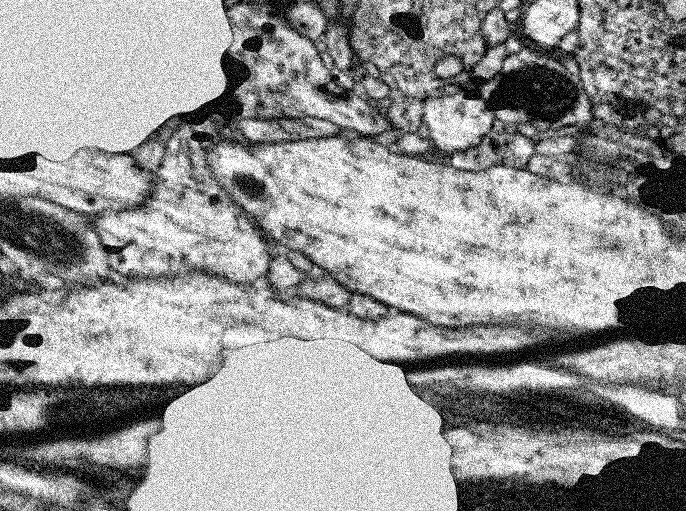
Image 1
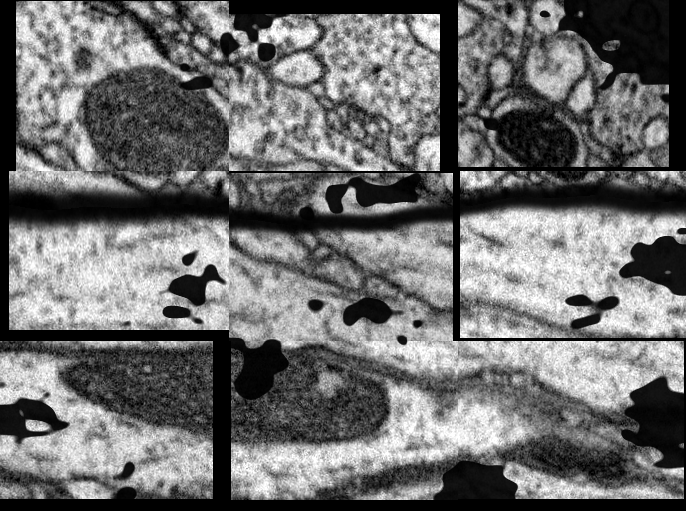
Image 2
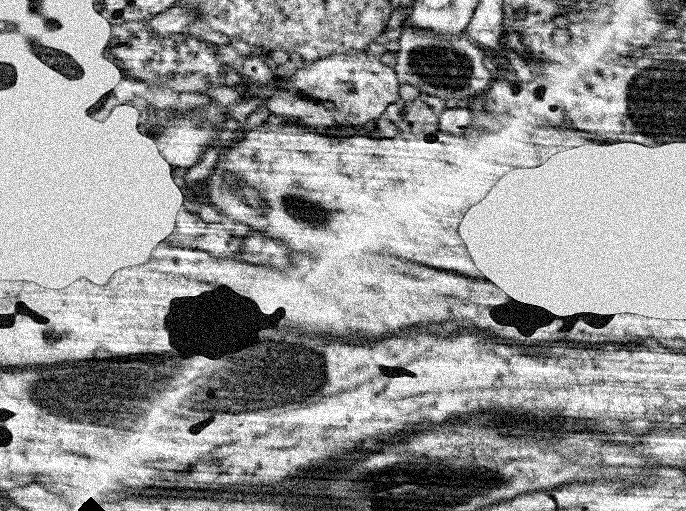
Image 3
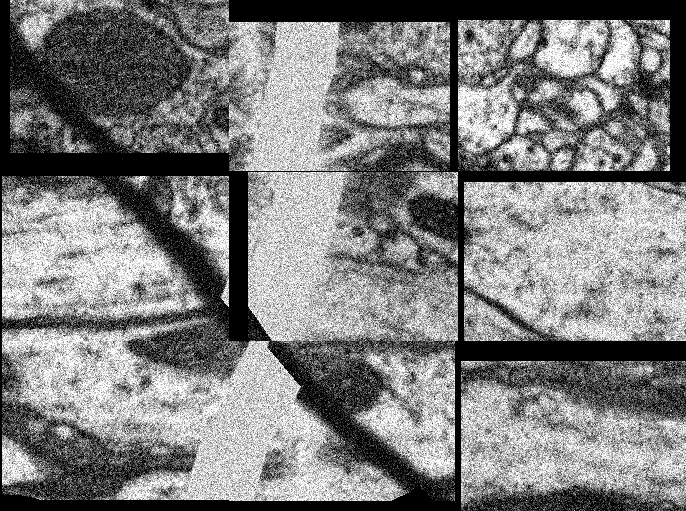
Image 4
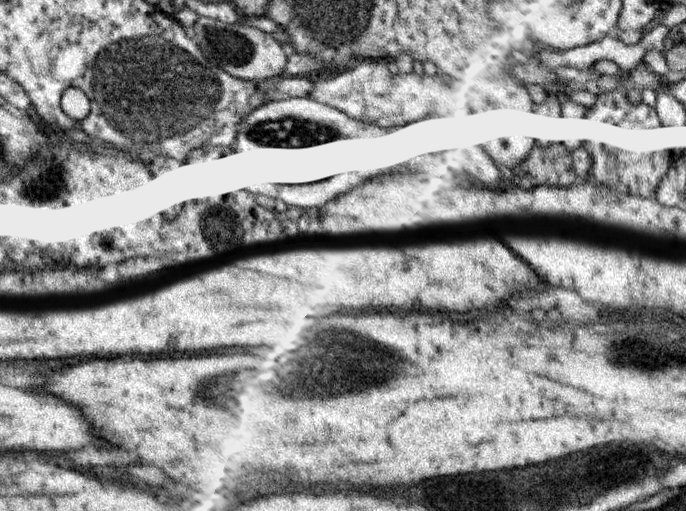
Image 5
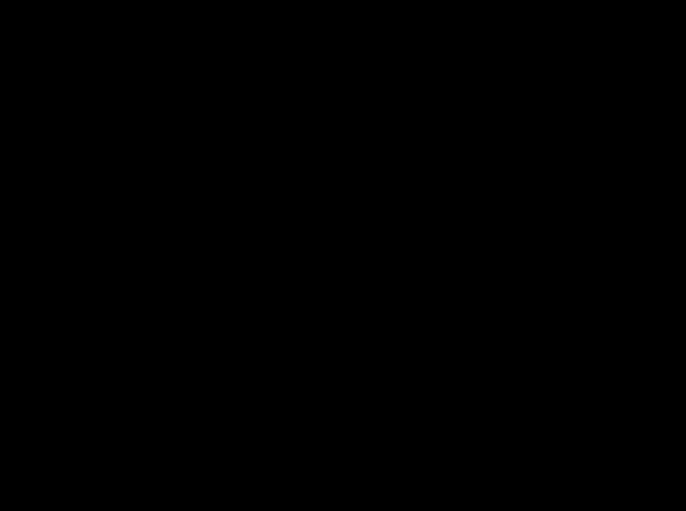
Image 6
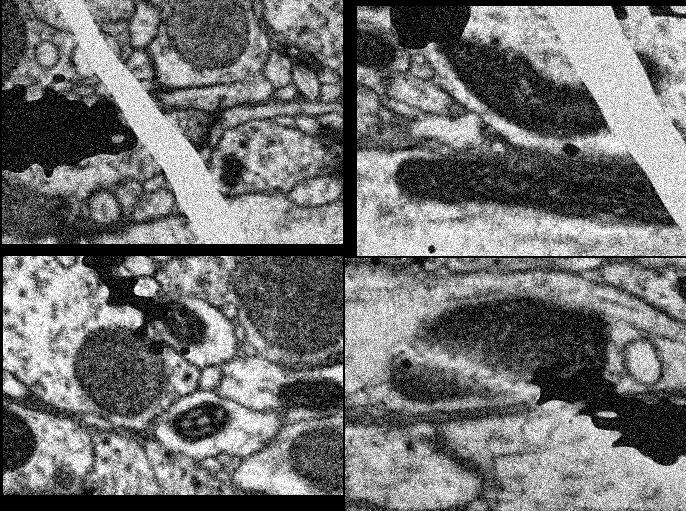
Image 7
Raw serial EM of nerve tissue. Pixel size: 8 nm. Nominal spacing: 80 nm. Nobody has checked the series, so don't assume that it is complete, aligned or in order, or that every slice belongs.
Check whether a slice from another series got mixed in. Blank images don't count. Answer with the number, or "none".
none

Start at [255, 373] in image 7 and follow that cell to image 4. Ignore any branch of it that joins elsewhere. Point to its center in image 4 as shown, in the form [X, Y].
[483, 119]

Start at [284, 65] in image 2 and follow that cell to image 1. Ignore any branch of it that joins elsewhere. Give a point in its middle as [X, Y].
[308, 18]

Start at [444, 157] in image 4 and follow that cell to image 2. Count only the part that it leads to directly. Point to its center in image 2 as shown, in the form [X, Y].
[245, 111]

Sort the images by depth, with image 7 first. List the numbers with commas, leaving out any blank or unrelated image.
7, 5, 4, 3, 2, 1

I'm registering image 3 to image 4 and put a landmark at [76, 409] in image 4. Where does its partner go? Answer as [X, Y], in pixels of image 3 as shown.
[18, 465]

